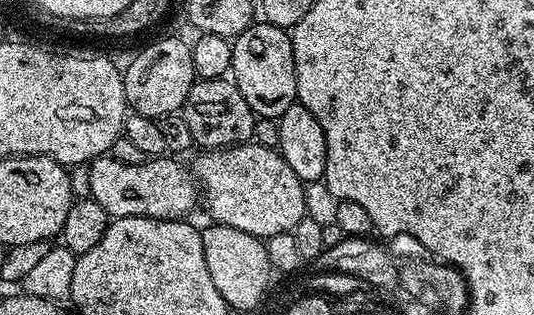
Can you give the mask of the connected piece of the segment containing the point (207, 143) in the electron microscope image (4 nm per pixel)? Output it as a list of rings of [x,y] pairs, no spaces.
[[[230,77],[200,78],[189,88],[181,113],[189,124],[192,140],[203,150],[223,150],[227,146],[240,146],[242,142],[252,141],[257,115],[245,104],[245,96],[235,87]]]

